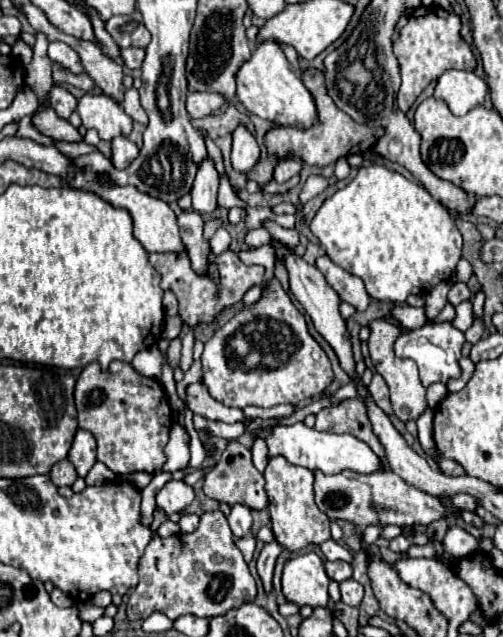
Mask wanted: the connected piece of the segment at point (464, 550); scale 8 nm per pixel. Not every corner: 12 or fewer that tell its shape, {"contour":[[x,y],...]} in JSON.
{"contour":[[459,527],[447,531],[443,547],[457,559],[479,549],[477,541]]}

